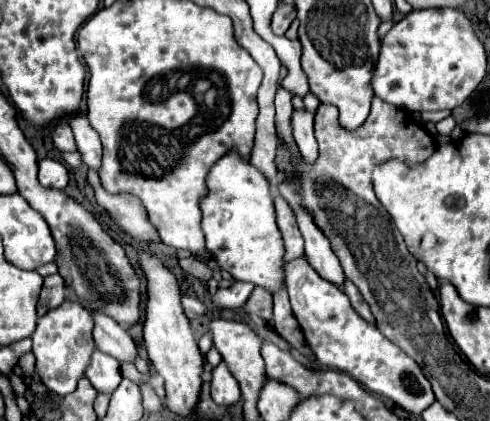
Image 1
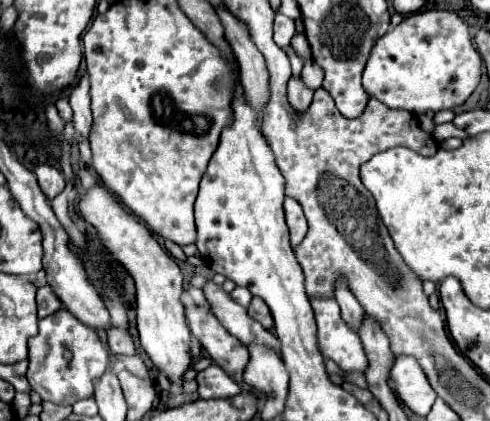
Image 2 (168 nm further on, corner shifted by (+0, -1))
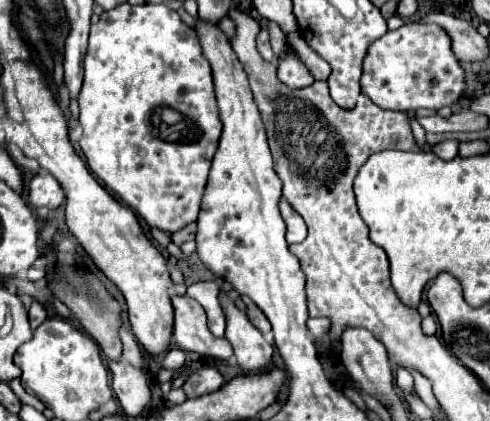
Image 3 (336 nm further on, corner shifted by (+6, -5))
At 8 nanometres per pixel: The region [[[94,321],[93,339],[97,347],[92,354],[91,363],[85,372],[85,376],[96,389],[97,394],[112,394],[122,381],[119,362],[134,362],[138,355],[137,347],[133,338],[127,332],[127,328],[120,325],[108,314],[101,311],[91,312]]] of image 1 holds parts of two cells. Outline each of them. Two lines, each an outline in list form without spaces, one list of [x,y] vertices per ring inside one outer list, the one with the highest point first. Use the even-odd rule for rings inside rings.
[[[101,311],[91,312],[91,315],[94,321],[93,339],[98,350],[119,362],[134,362],[138,355],[138,345],[127,328]]]
[[[98,348],[92,354],[85,376],[97,394],[112,394],[122,381],[119,361]]]

